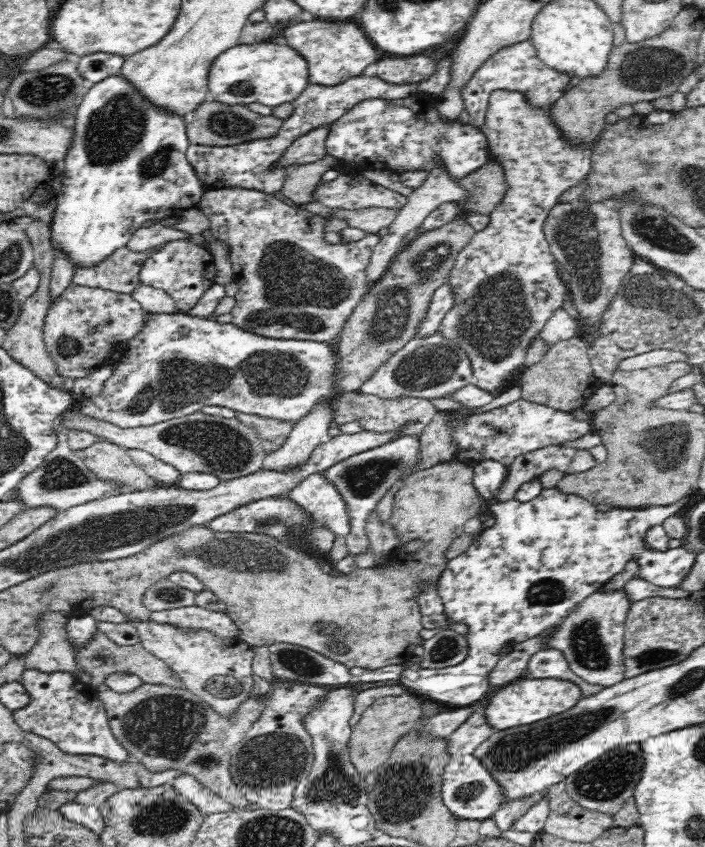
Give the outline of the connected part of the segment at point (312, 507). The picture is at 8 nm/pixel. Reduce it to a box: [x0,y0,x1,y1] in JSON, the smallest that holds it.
[286,473,350,535]

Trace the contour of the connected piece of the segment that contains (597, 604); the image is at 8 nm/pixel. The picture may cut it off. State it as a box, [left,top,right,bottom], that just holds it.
[544,589,632,687]

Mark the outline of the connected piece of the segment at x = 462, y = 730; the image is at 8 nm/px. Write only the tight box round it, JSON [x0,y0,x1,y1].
[448,712,494,756]

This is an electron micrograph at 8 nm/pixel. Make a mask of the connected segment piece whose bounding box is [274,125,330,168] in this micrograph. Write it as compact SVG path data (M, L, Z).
M322 125L303 134L286 148L282 158L274 162L274 167L278 165L286 168L293 164L308 164L324 158L328 132L330 132L330 125Z

